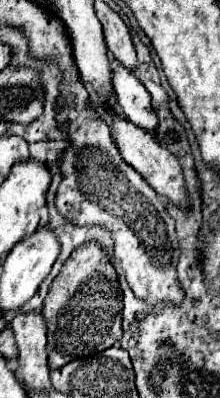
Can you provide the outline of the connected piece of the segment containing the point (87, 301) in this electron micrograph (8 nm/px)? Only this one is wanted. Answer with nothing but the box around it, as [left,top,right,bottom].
[42,241,122,369]

